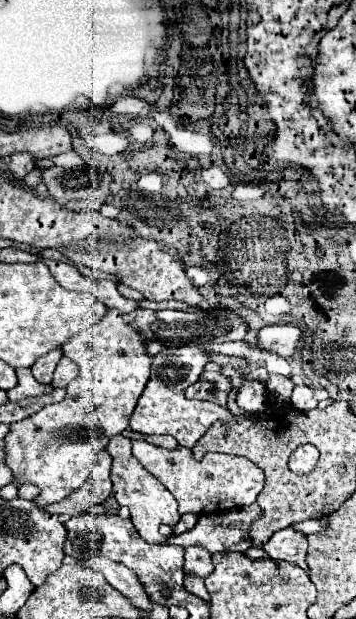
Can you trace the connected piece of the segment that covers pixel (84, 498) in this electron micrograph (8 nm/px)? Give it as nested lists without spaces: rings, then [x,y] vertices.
[[[104,449],[100,451],[90,469],[89,479],[71,495],[67,495],[61,503],[53,503],[45,507],[49,513],[67,513],[67,515],[81,515],[89,507],[103,503],[112,494],[110,472],[112,457]]]

